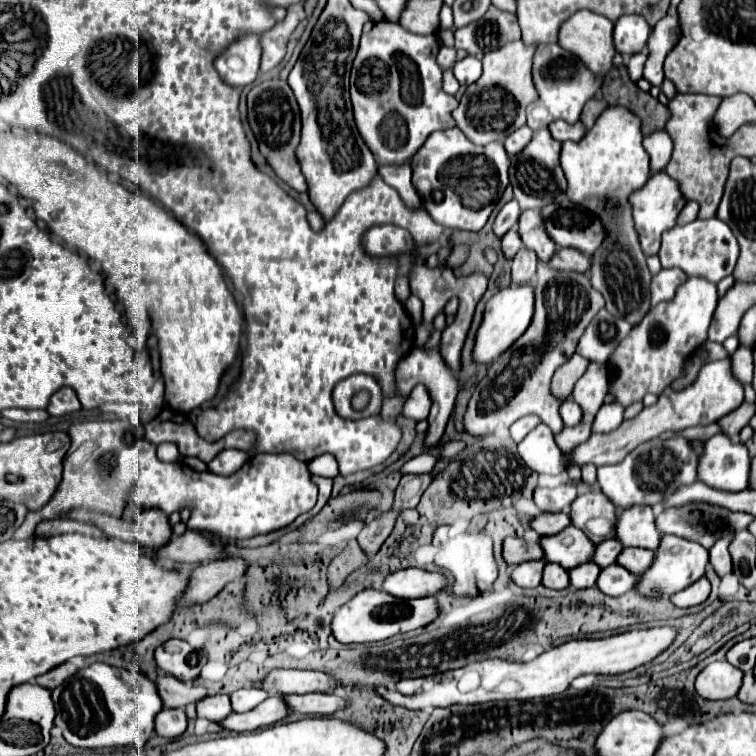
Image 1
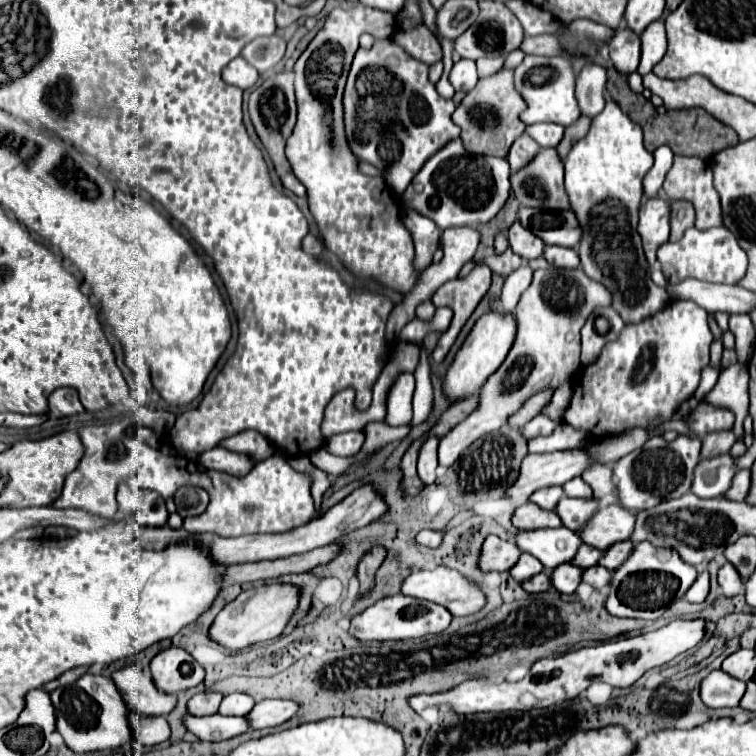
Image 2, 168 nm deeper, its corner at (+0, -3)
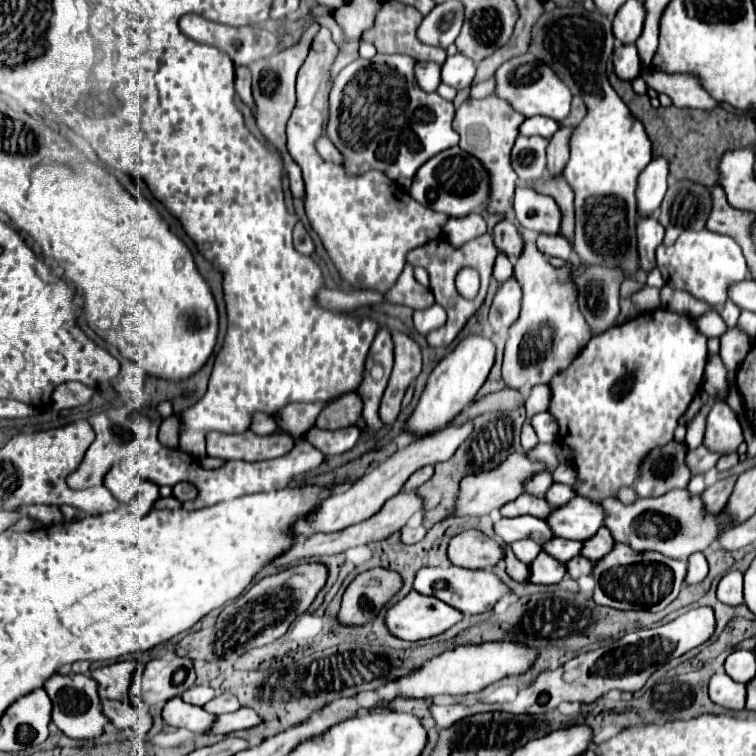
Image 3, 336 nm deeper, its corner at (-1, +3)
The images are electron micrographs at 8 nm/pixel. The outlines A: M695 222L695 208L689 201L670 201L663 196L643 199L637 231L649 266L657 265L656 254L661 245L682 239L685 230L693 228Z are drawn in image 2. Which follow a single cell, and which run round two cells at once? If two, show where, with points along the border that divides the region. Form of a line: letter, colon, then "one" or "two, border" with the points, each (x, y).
A: two, border (670, 201), (668, 221), (668, 241)

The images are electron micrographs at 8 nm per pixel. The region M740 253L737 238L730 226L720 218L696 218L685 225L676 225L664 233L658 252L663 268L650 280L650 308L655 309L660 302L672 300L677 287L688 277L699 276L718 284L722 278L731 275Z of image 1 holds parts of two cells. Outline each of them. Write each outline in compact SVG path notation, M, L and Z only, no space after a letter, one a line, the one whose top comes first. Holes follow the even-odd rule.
M696 218L685 225L676 225L664 233L658 252L663 268L680 268L687 277L699 276L718 284L722 278L731 275L740 253L737 238L730 226L720 218Z
M662 268L650 280L650 308L655 309L660 302L672 300L677 287L688 279L680 268Z

